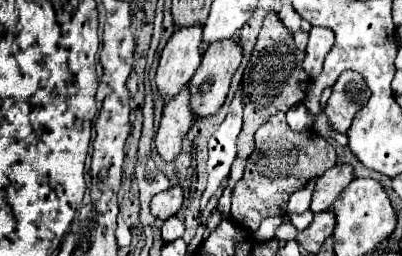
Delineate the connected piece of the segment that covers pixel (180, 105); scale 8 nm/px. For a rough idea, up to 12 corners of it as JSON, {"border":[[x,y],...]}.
{"border":[[184,86],[166,102],[156,148],[176,160],[194,112]]}

